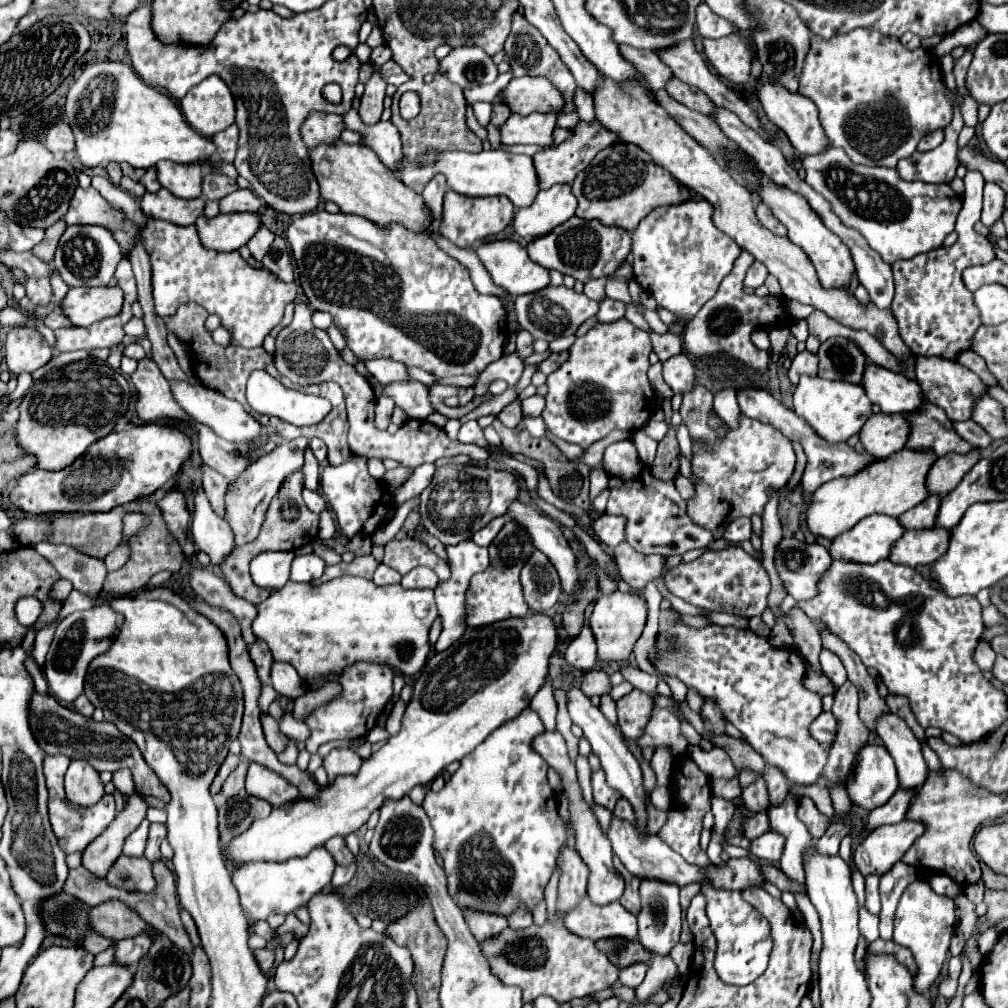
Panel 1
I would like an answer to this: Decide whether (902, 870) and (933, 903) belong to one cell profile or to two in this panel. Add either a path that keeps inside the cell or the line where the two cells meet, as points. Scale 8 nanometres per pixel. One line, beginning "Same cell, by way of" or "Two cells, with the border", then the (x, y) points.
Two cells, with the border (892, 939), (899, 900), (905, 888), (920, 877)

